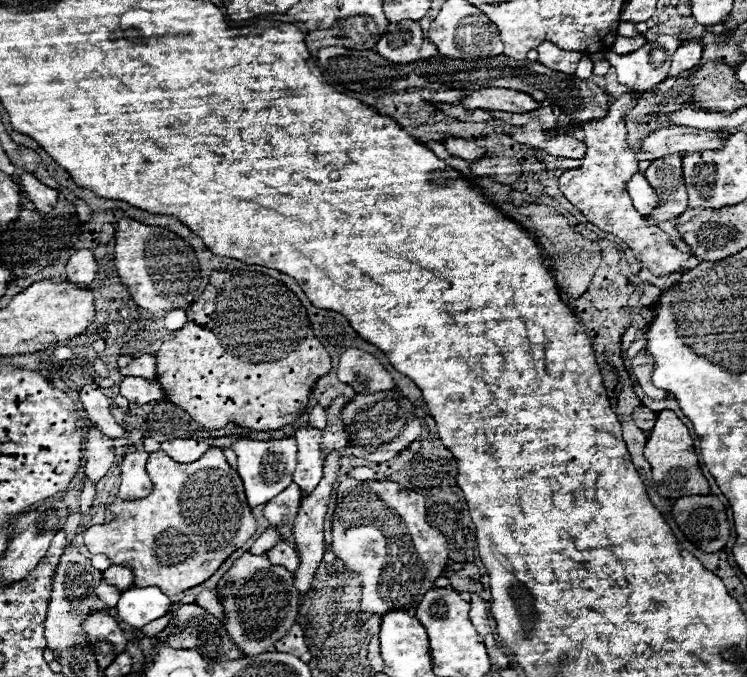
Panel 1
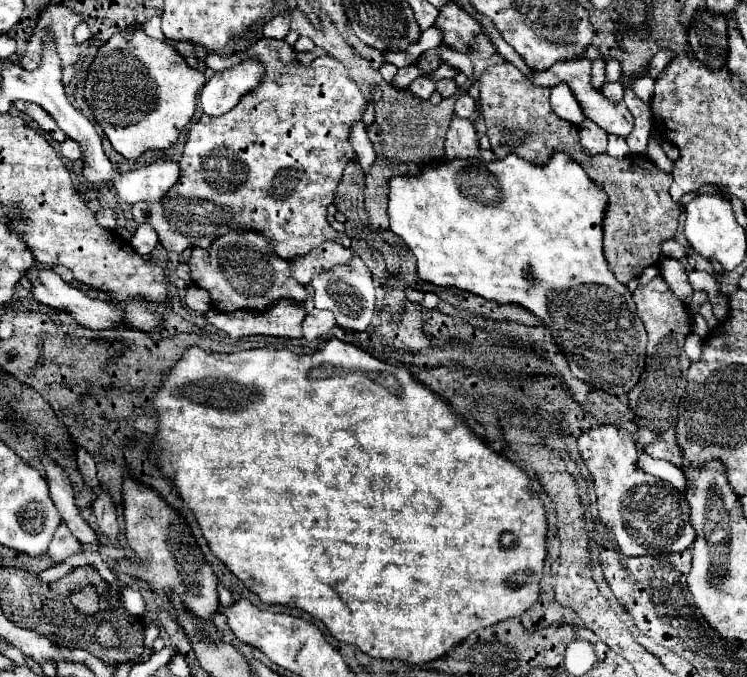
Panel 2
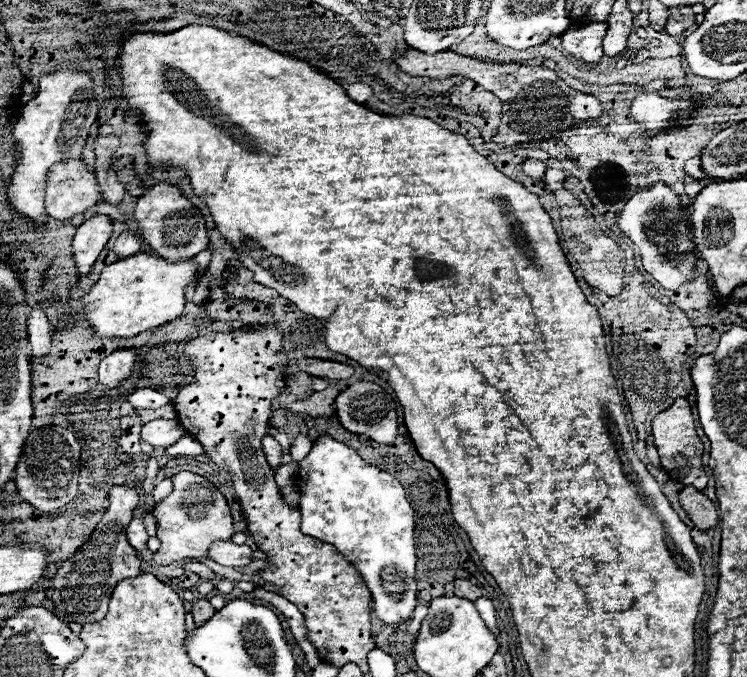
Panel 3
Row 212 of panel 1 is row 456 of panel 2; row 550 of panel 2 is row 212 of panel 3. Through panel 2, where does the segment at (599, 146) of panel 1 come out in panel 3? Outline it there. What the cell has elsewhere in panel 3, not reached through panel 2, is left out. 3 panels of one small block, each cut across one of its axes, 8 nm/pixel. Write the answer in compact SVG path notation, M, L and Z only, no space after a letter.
M658 182L650 190L634 194L616 220L622 232L640 248L644 270L652 274L664 288L676 290L694 278L694 266L698 264L698 256L694 254L694 240L688 222L682 220L680 200L668 186Z

